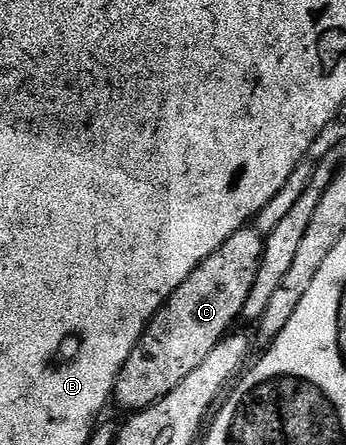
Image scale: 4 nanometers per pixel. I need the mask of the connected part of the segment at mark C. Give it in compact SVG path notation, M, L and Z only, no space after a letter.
M254 226L242 227L240 231L233 233L233 237L229 237L229 241L225 241L225 245L221 245L221 249L217 249L217 253L205 257L205 261L201 261L201 265L197 265L197 269L189 273L189 277L171 295L168 303L170 310L159 312L151 319L151 324L137 341L133 353L129 353L129 361L125 361L115 382L114 406L124 407L127 413L136 413L153 406L173 393L173 389L177 389L177 385L181 385L181 381L185 381L185 377L189 377L189 373L193 373L193 369L197 369L197 365L201 365L201 361L205 361L205 357L213 353L218 343L234 328L231 326L234 325L235 318L238 320L243 312L245 297L249 297L249 289L253 287L257 269L261 265L263 240L264 236Z

